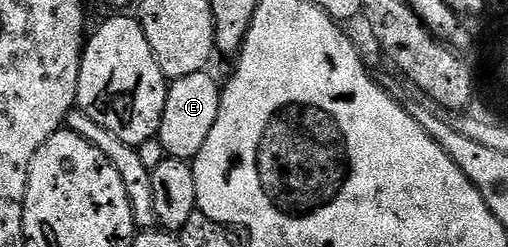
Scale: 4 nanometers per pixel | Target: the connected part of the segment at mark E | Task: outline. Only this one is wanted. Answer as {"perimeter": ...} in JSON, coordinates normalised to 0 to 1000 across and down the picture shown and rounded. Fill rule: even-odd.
{"perimeter":[[[400,283],[374,296],[374,312],[337,324],[311,551],[325,632],[376,652],[386,640],[398,587],[406,587],[406,555],[413,555],[413,522],[421,522],[421,490],[429,490],[437,381],[435,340],[425,340],[423,312],[409,300],[407,283]]]}

